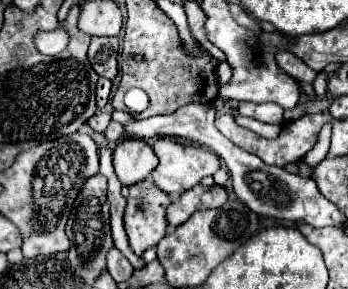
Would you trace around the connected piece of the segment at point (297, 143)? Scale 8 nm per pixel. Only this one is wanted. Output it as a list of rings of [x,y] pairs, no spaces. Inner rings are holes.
[[[329,112],[303,116],[303,118],[295,120],[295,122],[287,122],[287,124],[283,126],[281,136],[277,136],[275,140],[267,140],[267,138],[261,138],[261,136],[257,136],[257,134],[245,130],[245,128],[239,128],[239,126],[233,122],[233,116],[231,116],[231,114],[219,114],[219,116],[215,118],[215,126],[217,126],[217,130],[219,130],[221,134],[225,134],[229,140],[233,140],[237,146],[245,148],[247,152],[253,152],[255,156],[259,156],[265,164],[273,164],[273,166],[285,166],[285,164],[291,164],[291,162],[301,160],[301,158],[315,146],[317,136],[319,136],[321,128],[323,128],[327,122],[331,122]]]

